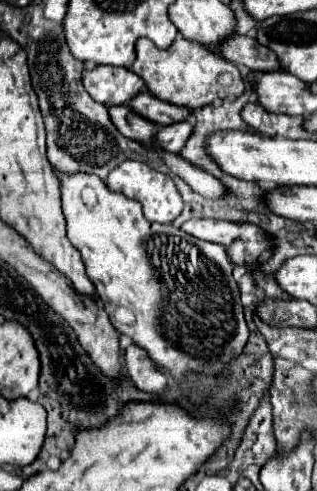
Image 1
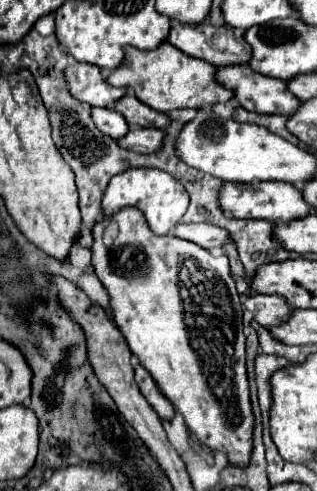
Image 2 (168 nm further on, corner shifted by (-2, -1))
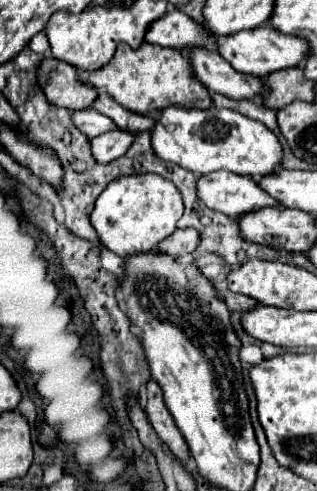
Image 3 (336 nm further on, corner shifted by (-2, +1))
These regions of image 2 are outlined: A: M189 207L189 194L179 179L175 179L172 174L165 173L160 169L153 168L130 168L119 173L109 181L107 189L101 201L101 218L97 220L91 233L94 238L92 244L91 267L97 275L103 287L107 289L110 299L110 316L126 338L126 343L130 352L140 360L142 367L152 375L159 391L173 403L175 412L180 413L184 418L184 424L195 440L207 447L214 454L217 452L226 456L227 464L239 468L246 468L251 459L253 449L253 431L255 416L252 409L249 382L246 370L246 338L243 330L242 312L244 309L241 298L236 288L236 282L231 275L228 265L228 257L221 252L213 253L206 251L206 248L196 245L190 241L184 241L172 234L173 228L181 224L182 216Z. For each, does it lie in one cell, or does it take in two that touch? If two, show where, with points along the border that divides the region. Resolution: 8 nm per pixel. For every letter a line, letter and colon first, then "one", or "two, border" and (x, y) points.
A: two, border (101, 216), (112, 216), (131, 205), (143, 215), (147, 226), (156, 235), (171, 233)

